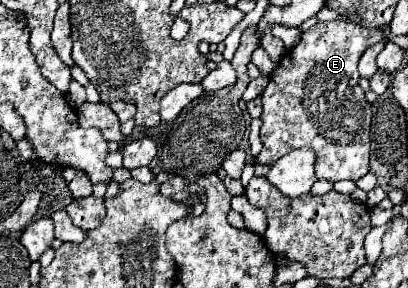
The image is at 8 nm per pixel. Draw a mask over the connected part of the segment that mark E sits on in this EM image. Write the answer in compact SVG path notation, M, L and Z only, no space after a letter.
M338 18L332 22L318 22L306 32L302 32L302 38L298 46L294 46L290 52L286 52L280 60L280 66L270 76L270 82L262 94L262 152L258 154L256 162L260 164L272 164L290 150L296 148L312 148L316 152L316 176L320 180L358 180L362 178L368 168L370 158L370 120L372 110L370 104L364 98L362 88L358 86L358 70L356 64L360 56L366 52L368 46L384 40L384 30L380 28L362 28L356 22Z

